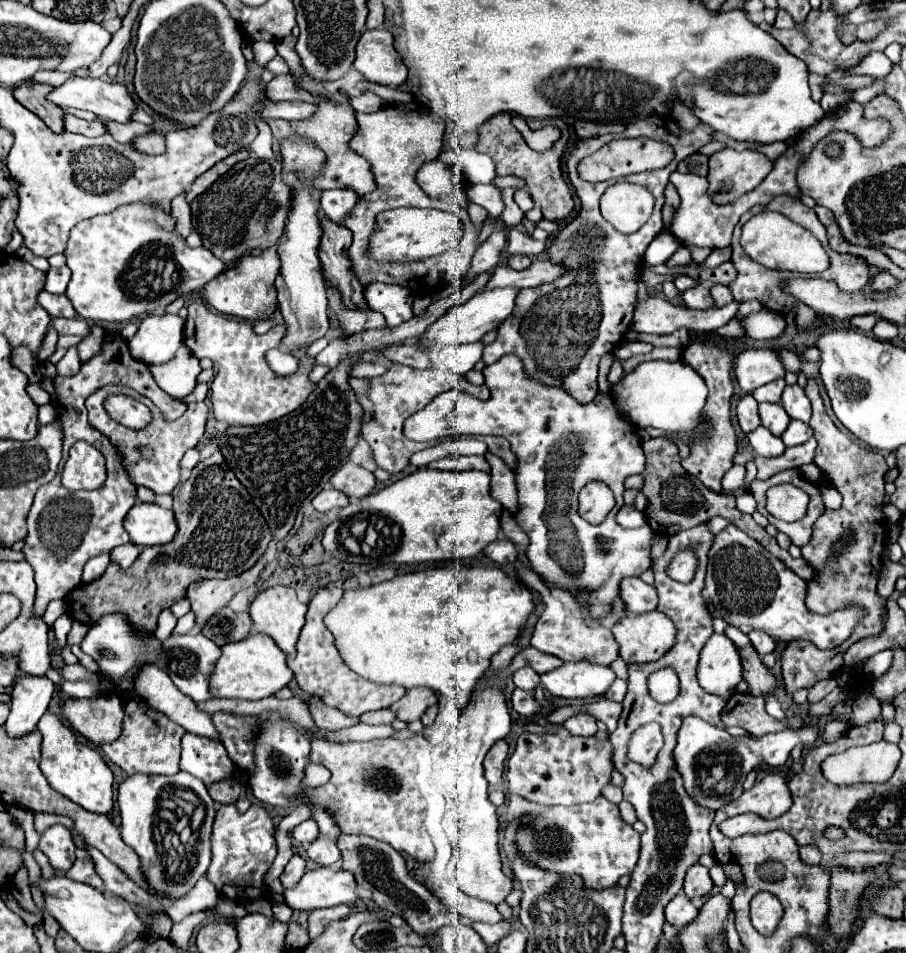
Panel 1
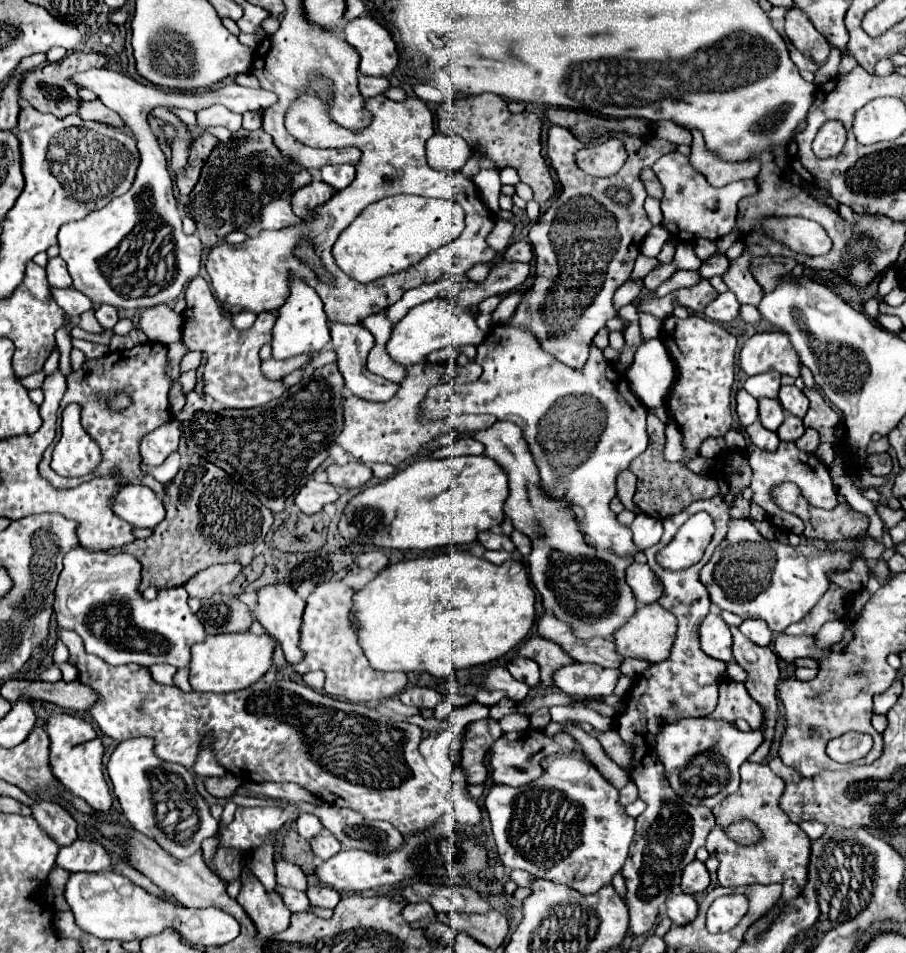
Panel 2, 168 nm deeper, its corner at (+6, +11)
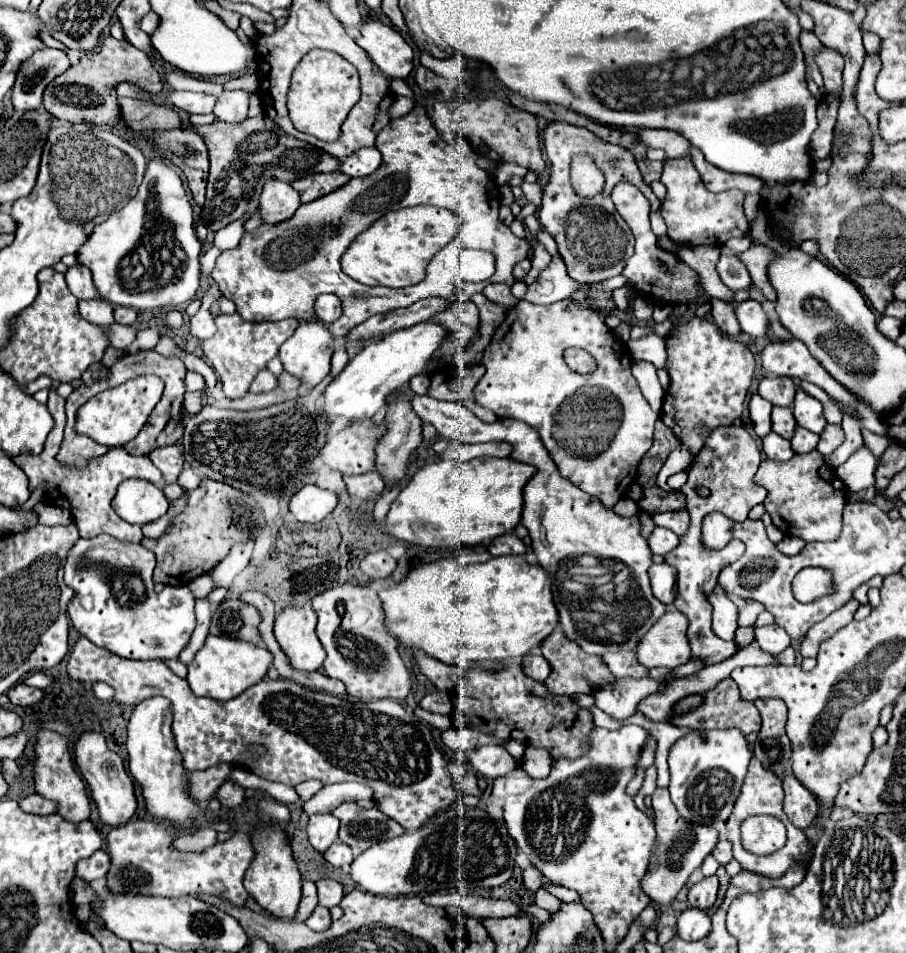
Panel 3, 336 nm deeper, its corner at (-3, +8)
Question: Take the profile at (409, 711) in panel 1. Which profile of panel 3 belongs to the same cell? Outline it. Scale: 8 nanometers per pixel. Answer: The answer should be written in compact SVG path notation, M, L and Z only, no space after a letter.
M433 691L433 693L425 695L419 705L421 705L425 711L439 713L439 715L453 715L453 711L455 711L449 693L443 693L443 691Z

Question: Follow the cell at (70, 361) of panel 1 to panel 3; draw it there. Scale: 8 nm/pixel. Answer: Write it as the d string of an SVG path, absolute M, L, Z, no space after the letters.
M51 389L47 407L49 407L51 413L55 413L55 427L51 429L43 451L39 455L23 453L23 455L17 455L17 457L11 457L23 469L23 473L27 475L29 489L35 491L37 487L43 487L45 497L49 501L53 501L53 505L67 509L71 513L71 517L73 517L73 521L79 529L79 535L83 539L91 539L95 535L107 533L107 535L111 535L119 541L139 543L143 539L141 527L135 527L135 525L119 519L119 515L111 507L111 501L115 497L117 487L123 481L127 481L127 479L145 479L145 481L151 481L153 485L161 487L163 485L163 473L151 463L149 457L129 455L123 449L125 441L119 435L117 435L117 443L113 443L113 447L109 447L109 453L103 455L103 457L93 459L85 471L75 471L75 469L67 471L67 467L59 467L59 463L55 461L55 455L59 451L59 445L61 445L61 439L63 439L63 429L65 429L65 399L55 389Z

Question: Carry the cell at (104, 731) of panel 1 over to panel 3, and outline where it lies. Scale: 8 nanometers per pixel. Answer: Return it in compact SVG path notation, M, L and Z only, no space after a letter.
M17 683L15 687L11 687L11 689L7 691L7 697L9 697L9 701L11 701L13 705L23 705L23 707L27 707L27 705L39 703L39 701L45 697L45 691L43 691L43 689L37 689L37 687L29 687L29 685L25 685L25 683Z

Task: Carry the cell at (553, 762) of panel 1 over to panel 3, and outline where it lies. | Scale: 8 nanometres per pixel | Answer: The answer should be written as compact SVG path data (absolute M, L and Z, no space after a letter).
M485 745L467 753L457 753L457 759L461 763L465 763L469 759L471 767L477 771L477 775L485 777L485 779L497 779L501 775L507 775L509 771L513 771L517 765L521 765L519 759L515 759L513 755L509 755L509 751L501 745Z

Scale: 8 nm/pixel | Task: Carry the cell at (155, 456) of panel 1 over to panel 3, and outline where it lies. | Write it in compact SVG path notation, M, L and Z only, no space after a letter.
M171 445L171 447L163 447L159 451L153 451L151 461L155 467L161 469L161 473L165 475L165 483L175 483L181 469L183 469L183 453L179 445Z

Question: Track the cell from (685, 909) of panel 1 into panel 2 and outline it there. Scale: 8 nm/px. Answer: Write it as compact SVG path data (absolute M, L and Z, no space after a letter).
M678 894L666 902L668 908L668 918L672 920L674 926L684 926L690 924L698 916L698 902L694 896L688 894Z

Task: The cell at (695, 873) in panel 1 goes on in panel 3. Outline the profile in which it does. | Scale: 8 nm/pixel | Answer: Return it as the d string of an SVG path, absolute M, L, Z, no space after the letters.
M717 875L705 877L703 881L695 883L689 889L689 905L691 907L699 907L699 909L709 909L717 899L717 891L719 891Z

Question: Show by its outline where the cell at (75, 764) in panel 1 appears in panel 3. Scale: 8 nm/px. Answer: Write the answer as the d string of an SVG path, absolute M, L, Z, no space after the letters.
M83 731L77 739L77 743L73 745L73 753L75 753L77 769L89 785L91 799L97 803L101 821L105 825L111 825L111 827L125 825L137 809L137 799L135 799L135 793L133 793L133 781L127 775L121 757L107 749L105 737L99 731Z

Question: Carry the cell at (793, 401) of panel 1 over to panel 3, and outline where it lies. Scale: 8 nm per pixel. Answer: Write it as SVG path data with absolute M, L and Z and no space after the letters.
M797 389L795 401L793 401L793 415L797 425L821 435L823 427L827 425L825 417L823 417L823 405L813 399L811 395L807 395L803 389Z

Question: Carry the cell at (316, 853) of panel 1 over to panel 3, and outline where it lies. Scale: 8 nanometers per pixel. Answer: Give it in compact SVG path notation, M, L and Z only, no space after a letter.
M335 841L327 851L325 851L325 859L333 865L333 867L339 867L339 869L347 869L353 861L353 853L351 853L351 847L347 847L345 843L341 841Z

